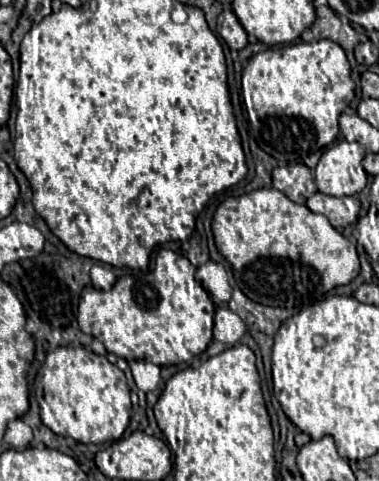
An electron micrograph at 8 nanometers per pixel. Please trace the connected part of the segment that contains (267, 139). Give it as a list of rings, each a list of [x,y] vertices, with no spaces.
[[[330,41],[292,43],[278,49],[266,49],[254,55],[243,70],[241,80],[243,103],[248,114],[251,132],[260,149],[278,161],[304,163],[314,169],[324,147],[338,137],[338,117],[354,99],[354,81],[350,77],[350,63],[344,49]]]

